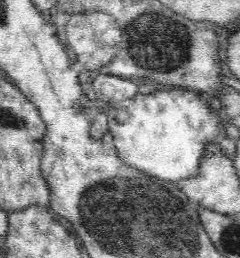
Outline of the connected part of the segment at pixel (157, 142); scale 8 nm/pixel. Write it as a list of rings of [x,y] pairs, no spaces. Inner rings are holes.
[[[166,86],[146,95],[138,93],[130,99],[110,103],[104,107],[104,113],[108,119],[107,131],[113,135],[112,145],[117,149],[118,157],[126,165],[166,181],[196,177],[206,145],[219,140],[223,135],[220,119],[216,117],[203,95],[183,88],[171,89]]]

